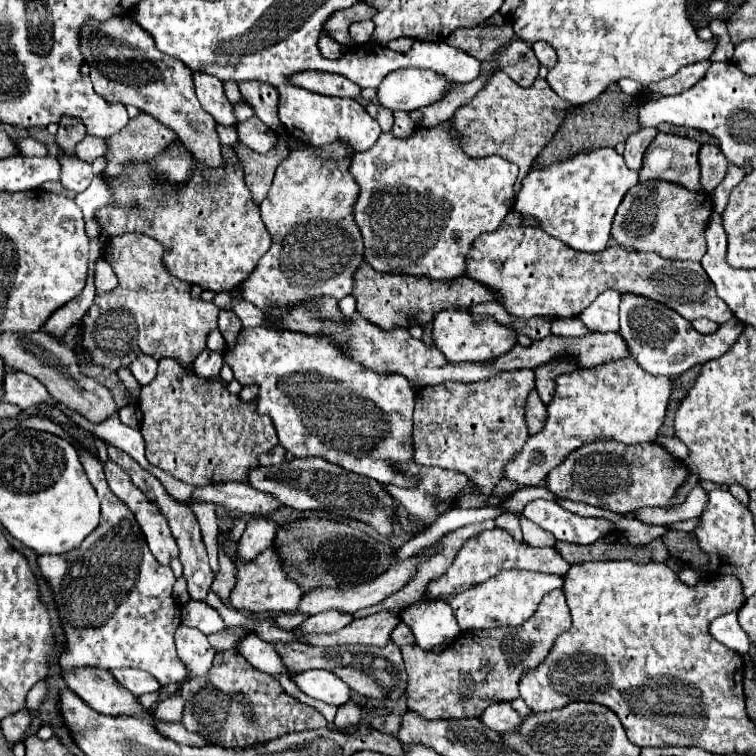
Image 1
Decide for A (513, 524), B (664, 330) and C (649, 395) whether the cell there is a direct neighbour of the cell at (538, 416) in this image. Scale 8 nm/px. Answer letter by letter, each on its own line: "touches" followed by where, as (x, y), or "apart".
A: apart
B: apart
C: touches (544, 422)

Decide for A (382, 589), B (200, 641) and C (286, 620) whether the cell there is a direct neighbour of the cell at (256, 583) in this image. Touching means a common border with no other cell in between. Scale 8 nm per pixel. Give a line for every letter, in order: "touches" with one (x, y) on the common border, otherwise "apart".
A: touches (298, 602)
B: apart
C: touches (287, 613)

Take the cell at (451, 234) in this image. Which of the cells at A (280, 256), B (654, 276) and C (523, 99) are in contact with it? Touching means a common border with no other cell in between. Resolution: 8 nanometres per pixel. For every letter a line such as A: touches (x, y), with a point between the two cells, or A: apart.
A: touches (354, 206)
B: touches (471, 245)
C: touches (487, 155)

